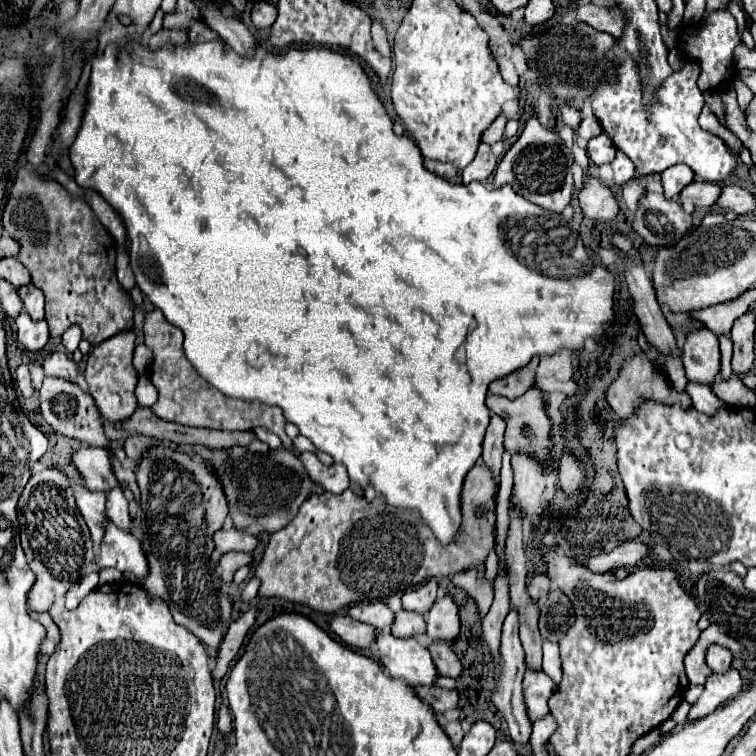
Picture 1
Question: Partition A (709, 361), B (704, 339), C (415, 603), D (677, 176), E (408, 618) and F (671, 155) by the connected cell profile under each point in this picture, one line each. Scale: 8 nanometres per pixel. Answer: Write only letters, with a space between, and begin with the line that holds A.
A B
C
D
E
F

